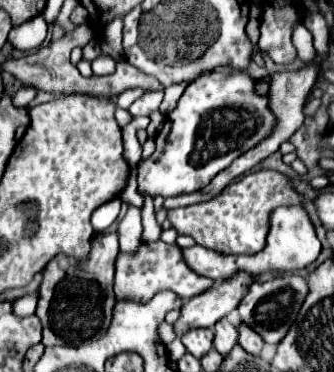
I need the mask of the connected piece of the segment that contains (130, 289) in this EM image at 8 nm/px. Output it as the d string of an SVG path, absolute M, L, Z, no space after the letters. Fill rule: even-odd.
M163 241L141 243L135 253L131 253L131 255L119 253L117 261L115 261L115 297L119 301L129 299L129 301L145 303L157 291L163 291L163 289L169 289L169 291L177 293L179 297L191 299L191 297L203 293L211 285L213 285L211 279L205 279L205 277L189 271L185 261L181 259L177 245L167 245Z

